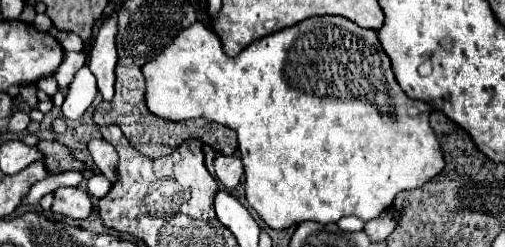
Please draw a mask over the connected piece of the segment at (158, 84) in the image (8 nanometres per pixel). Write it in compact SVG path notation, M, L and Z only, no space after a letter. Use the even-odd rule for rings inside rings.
M339 16L307 18L291 28L285 28L277 34L271 34L271 36L265 36L265 38L253 42L235 58L229 58L223 52L221 40L217 38L217 34L213 30L205 28L201 22L195 22L189 28L185 28L167 48L163 48L163 52L157 58L153 58L151 62L147 62L143 66L143 76L145 76L145 104L153 116L157 116L161 120L171 120L171 122L183 122L183 120L191 120L191 118L207 118L211 122L223 124L237 132L239 152L241 152L241 160L245 166L245 198L247 198L249 206L261 216L261 220L269 228L275 228L275 230L299 226L301 222L309 222L309 220L319 222L319 224L339 222L343 216L359 216L365 222L373 220L383 210L393 206L393 200L399 192L421 188L427 180L437 176L445 164L437 136L429 126L431 106L421 100L411 100L411 98L407 98L405 92L401 92L401 88L393 76L393 70L391 70L391 62L377 40L377 32L359 28L357 24L351 24L351 20L347 20L347 18L339 18Z

